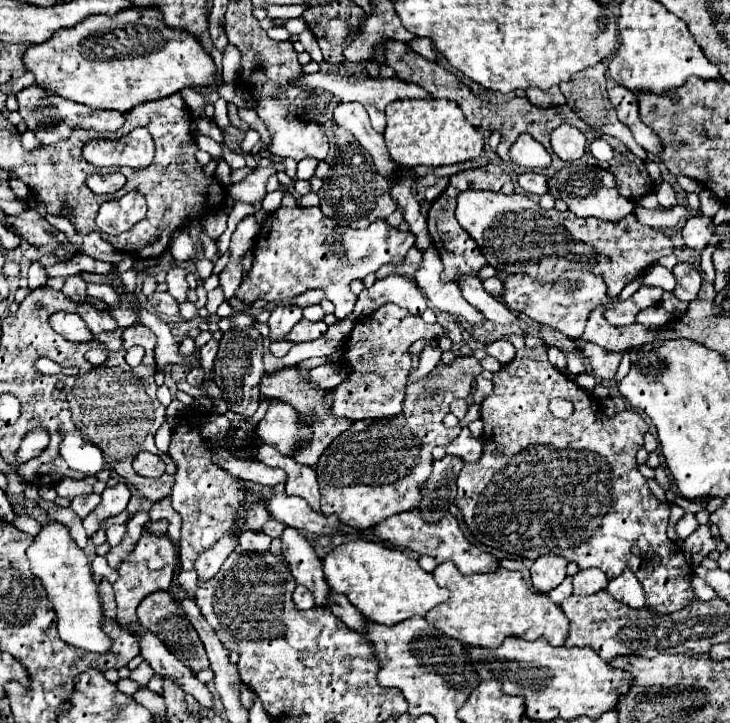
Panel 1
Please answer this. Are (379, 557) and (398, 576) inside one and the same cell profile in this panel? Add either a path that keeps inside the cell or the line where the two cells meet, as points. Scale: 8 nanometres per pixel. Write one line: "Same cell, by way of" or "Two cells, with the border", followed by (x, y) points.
Same cell, by way of (388, 567)

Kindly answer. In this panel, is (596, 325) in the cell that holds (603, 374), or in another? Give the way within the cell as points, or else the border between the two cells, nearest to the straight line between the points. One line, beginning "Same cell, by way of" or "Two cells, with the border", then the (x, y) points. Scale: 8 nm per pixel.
Two cells, with the border (588, 342), (603, 346), (606, 350), (609, 351), (624, 352), (624, 357), (620, 362), (615, 380)

